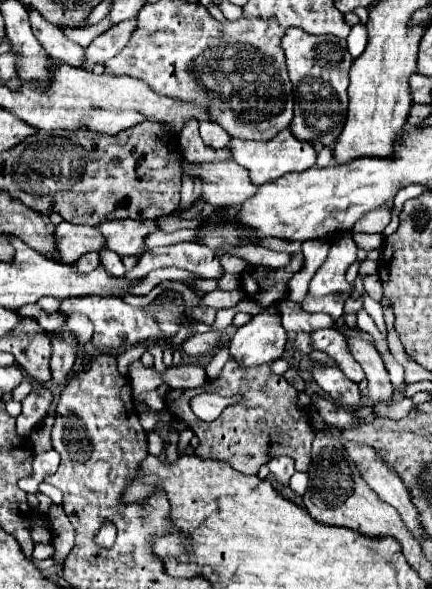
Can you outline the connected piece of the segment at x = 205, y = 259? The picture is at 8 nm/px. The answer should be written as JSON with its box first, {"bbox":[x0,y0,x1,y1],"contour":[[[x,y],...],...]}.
{"bbox":[125,241,225,279],"contour":[[[183,241],[169,247],[155,247],[145,251],[139,263],[131,271],[127,271],[125,277],[145,277],[159,267],[181,267],[203,279],[221,279],[225,275],[225,269],[219,263],[219,255],[213,249],[199,243]]]}

